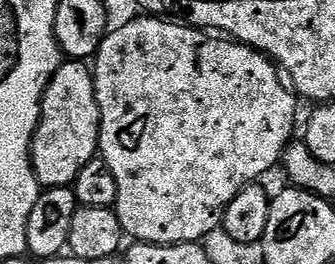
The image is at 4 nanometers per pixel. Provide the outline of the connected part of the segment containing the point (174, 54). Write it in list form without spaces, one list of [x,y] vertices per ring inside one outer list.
[[[138,18],[142,19],[134,19],[115,31],[113,28],[103,39],[92,60],[96,101],[100,105],[102,118],[100,157],[108,165],[108,169],[112,169],[112,177],[116,177],[118,220],[123,232],[129,238],[131,235],[131,240],[139,243],[198,243],[204,240],[208,233],[220,227],[222,214],[226,212],[226,206],[234,200],[236,193],[257,184],[261,175],[268,174],[273,167],[277,168],[281,164],[287,147],[295,138],[294,118],[298,115],[299,100],[284,82],[274,60],[261,55],[256,49],[245,47],[244,44],[233,42],[226,37],[211,37],[205,31],[197,31],[184,25],[172,25],[163,19]]]

